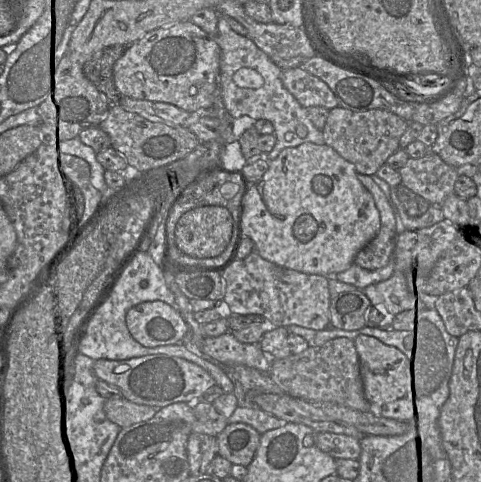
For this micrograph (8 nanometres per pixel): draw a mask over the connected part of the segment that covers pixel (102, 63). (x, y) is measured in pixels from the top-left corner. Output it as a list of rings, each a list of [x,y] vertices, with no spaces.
[[[114,45],[105,48],[94,55],[91,60],[84,63],[85,76],[104,93],[112,104],[118,104],[121,94],[115,87],[113,80],[113,67],[115,62],[123,55],[128,46]]]

